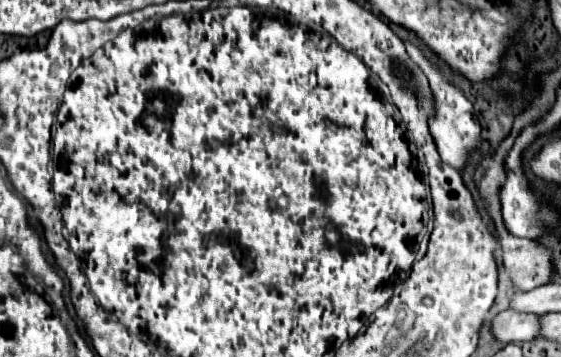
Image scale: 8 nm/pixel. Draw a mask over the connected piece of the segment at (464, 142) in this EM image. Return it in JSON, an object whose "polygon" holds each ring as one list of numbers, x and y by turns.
{"polygon":[[403,41,403,43,405,43,405,49,407,49,409,59,411,59,421,71,425,71,425,75,427,75,427,79,429,79,429,87,431,87,431,93,433,93,433,107,435,107,435,113,429,117,427,123,429,123,431,137,433,137,433,141,435,141,435,145,437,145,437,151,439,151,441,159,449,161,449,165,453,165,453,167,459,171,459,169,463,167,463,163,465,163,465,155,467,155,469,151,473,151,473,149,479,145,481,127,479,127,479,123,475,121,473,105,471,105,471,101,465,97,465,93,463,93,459,87,451,85,451,83,443,77,441,69,425,57,425,49,423,49,423,47,419,47,419,45,411,43,411,41]]}

